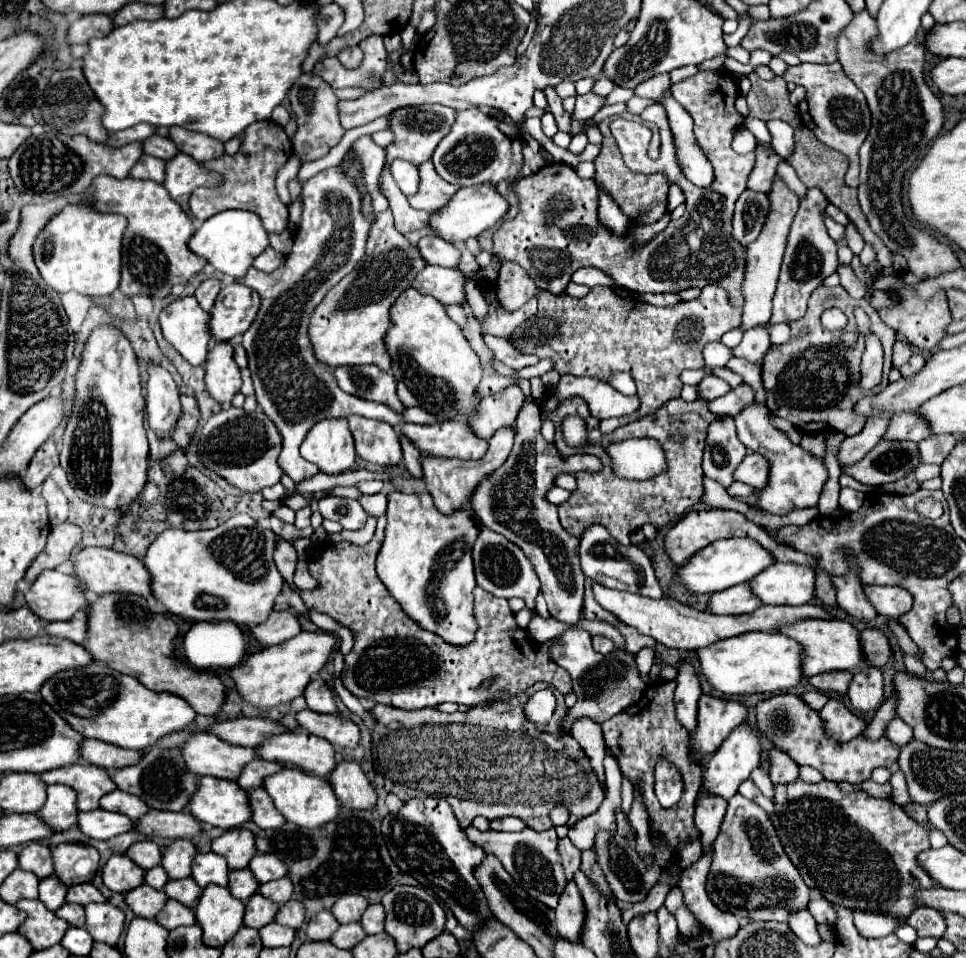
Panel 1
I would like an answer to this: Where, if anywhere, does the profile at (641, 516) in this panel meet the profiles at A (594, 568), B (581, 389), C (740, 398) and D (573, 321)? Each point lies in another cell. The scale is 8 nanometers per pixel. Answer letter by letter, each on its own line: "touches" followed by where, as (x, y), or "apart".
A: touches (607, 532)
B: touches (574, 396)
C: touches (711, 411)
D: touches (635, 419)

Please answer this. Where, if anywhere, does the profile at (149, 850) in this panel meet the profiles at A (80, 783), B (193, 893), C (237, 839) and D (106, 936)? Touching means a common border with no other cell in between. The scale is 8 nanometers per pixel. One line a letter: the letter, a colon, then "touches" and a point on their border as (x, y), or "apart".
A: apart
B: apart
C: apart
D: apart

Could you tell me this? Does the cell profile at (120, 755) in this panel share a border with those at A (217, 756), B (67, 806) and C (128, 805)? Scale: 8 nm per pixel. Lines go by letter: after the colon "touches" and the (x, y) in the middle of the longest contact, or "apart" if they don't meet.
A: apart
B: apart
C: apart

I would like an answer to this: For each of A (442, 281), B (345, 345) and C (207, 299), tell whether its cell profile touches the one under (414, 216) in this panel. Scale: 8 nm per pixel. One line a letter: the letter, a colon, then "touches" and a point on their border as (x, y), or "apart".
A: apart
B: touches (394, 222)
C: apart

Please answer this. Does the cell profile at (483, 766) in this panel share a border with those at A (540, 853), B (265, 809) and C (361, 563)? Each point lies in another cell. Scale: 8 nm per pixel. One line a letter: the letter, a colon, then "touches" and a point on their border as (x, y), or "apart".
A: touches (534, 828)
B: apart
C: touches (402, 708)

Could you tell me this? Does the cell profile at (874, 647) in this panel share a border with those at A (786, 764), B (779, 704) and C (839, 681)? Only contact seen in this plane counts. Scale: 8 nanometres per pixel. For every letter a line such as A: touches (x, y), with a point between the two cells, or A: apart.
A: apart
B: apart
C: apart

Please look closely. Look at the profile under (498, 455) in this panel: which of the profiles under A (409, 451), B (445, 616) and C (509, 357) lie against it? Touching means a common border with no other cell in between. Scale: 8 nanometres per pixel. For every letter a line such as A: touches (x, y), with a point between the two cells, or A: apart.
A: touches (421, 467)
B: touches (442, 512)
C: apart

